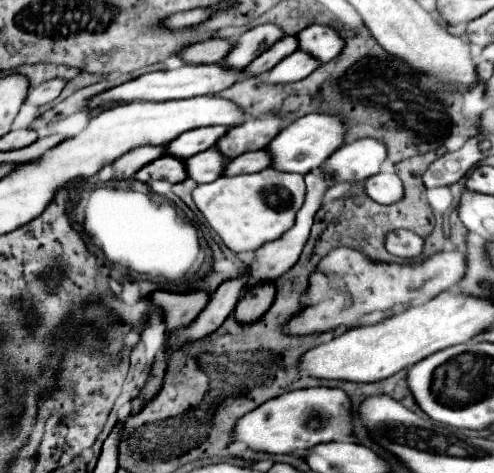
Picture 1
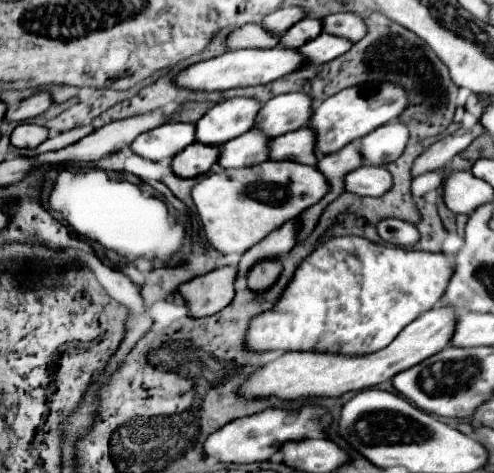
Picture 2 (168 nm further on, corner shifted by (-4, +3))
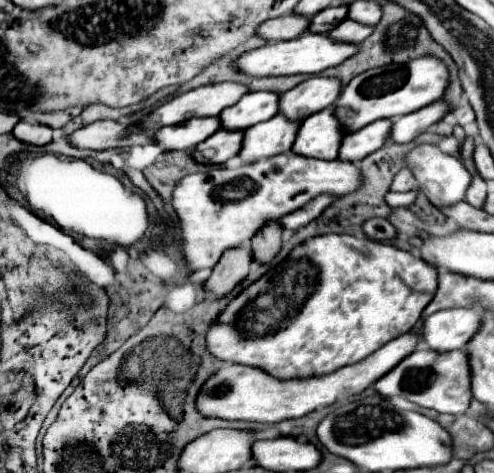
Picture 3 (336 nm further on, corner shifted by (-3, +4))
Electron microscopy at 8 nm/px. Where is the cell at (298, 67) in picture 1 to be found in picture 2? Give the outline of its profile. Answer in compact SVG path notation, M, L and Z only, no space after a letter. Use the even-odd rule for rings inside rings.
M322 33L320 37L304 43L304 47L300 47L300 53L310 63L326 63L326 61L332 61L332 59L344 55L350 47L352 47L352 41Z

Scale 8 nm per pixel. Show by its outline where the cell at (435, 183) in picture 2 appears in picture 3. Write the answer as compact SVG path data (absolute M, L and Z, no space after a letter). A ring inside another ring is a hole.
M411 190L411 192L389 192L387 194L387 204L391 204L391 208L399 208L399 206L411 206L417 198L419 190Z

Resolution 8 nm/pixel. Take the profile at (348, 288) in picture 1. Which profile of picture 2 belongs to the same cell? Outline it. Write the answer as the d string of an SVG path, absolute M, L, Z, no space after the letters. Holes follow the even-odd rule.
M356 235L332 237L326 243L322 243L320 247L316 247L316 251L312 251L312 255L308 255L308 257L304 257L304 261L300 261L300 267L296 269L292 281L284 289L282 299L276 301L276 305L270 311L266 311L264 315L256 315L256 319L252 319L252 323L248 327L248 335L244 339L244 349L248 349L248 351L320 351L320 353L342 353L342 355L374 353L378 349L384 349L388 343L392 343L394 337L408 323L412 323L422 313L430 311L442 299L444 287L448 285L450 277L452 277L452 263L442 253L430 253L430 251L420 251L420 249L404 249L404 247L394 247L394 245L380 245L380 243L372 243L372 241L368 241L364 237L356 237Z

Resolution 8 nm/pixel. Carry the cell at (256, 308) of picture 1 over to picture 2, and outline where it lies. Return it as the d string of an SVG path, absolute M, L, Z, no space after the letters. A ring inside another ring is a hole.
M278 257L262 259L248 271L248 287L252 291L264 291L278 279L280 271L282 271L282 263Z

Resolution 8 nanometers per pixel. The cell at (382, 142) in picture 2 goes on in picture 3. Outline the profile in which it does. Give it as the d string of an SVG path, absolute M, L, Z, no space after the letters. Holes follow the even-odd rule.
M439 100L439 102L425 106L423 110L411 112L407 116L399 116L399 118L393 120L387 142L407 144L413 138L417 138L421 132L425 132L429 126L437 124L445 114L447 114L447 106L443 106L443 102Z

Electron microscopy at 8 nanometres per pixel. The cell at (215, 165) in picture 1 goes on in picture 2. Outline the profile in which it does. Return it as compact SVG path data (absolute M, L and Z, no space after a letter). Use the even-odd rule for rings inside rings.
M250 129L248 133L222 145L218 165L224 169L238 169L268 161L268 143L270 137L266 137L260 129Z

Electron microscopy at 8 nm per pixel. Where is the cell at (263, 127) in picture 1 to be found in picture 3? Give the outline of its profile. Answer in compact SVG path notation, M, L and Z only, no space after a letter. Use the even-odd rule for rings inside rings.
M311 76L279 96L279 114L291 122L303 122L311 114L333 106L339 92L341 82L337 78Z

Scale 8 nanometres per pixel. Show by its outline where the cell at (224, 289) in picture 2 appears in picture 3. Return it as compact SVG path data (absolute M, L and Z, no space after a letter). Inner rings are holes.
M245 248L227 250L223 258L217 262L217 266L213 268L213 274L209 276L209 280L203 282L203 290L213 292L215 298L227 296L241 280L247 278L251 262L253 258L249 250Z

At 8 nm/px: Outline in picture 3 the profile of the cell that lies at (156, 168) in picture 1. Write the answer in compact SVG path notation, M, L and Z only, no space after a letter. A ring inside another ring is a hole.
M217 130L207 140L197 144L191 156L199 164L225 164L225 160L229 160L239 152L241 138L243 138L243 132L227 134L225 130Z

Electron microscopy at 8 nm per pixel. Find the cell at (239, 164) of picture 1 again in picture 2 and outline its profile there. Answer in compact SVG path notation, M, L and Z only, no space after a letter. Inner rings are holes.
M310 127L284 133L280 137L274 137L270 141L270 159L288 159L296 163L316 165L318 153L316 153L316 133L312 133Z

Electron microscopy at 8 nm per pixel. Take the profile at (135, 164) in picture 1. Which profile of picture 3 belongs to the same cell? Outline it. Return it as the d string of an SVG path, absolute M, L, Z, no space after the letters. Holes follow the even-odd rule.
M217 116L213 118L191 118L187 122L181 122L177 126L163 126L155 130L153 142L163 152L173 150L189 150L191 146L197 146L205 138L209 138L213 132L219 130Z

